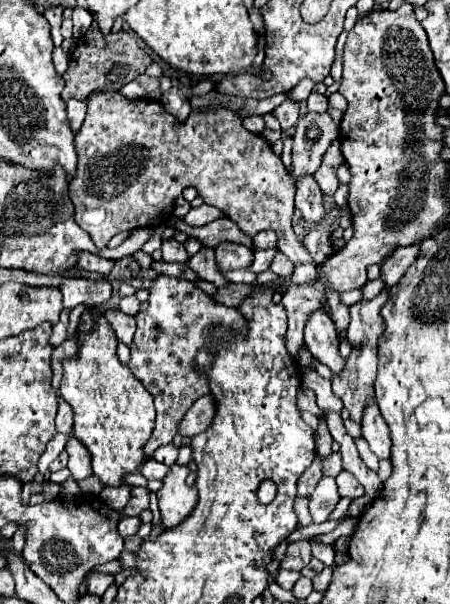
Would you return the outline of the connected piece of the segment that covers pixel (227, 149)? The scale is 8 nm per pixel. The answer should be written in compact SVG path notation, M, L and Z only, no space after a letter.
M97 91L87 99L87 117L75 137L75 147L79 153L79 165L75 181L69 185L69 197L75 205L77 225L91 235L99 249L103 249L107 241L121 231L167 223L171 219L175 199L185 187L195 187L205 203L221 209L249 237L263 229L273 229L277 233L277 249L295 261L295 285L315 279L315 263L293 233L291 219L295 211L295 187L289 183L287 169L271 151L271 145L261 135L247 131L241 117L231 109L223 105L213 105L207 111L191 109L187 121L179 121L167 113L159 101L127 99L115 91Z

